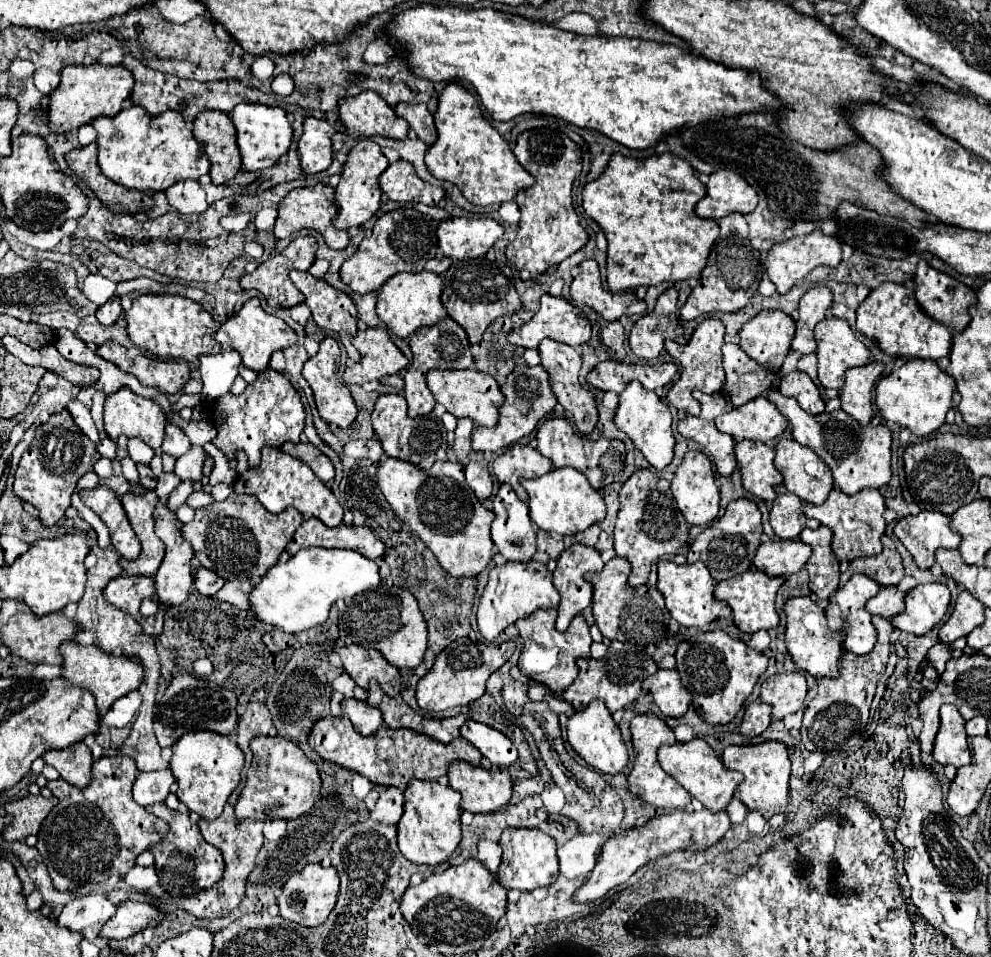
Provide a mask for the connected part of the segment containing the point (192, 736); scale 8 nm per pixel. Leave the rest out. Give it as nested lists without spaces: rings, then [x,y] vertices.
[[[193,731],[183,735],[183,739],[179,739],[171,749],[173,757],[169,761],[169,769],[177,781],[175,795],[199,817],[217,819],[229,795],[241,781],[243,753],[237,743],[227,735],[215,735],[215,731]]]

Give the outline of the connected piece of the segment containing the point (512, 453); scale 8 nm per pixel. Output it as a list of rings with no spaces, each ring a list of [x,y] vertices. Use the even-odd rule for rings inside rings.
[[[521,443],[513,445],[511,449],[507,449],[503,455],[499,455],[499,457],[493,461],[493,473],[495,473],[495,477],[499,479],[499,483],[509,483],[521,501],[527,501],[527,491],[525,491],[525,487],[521,485],[521,481],[523,481],[523,479],[541,477],[541,475],[549,473],[551,469],[553,469],[553,465],[551,465],[551,461],[549,461],[547,457],[543,457],[537,449],[533,449],[533,447],[529,447],[529,445],[521,445]]]

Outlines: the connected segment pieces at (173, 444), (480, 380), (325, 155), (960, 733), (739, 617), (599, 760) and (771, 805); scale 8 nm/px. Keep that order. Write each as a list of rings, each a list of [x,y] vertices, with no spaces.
[[[167,419],[167,423],[165,423],[165,437],[163,437],[163,445],[161,445],[163,453],[179,459],[181,455],[185,455],[189,451],[189,447],[191,447],[191,441],[181,431],[181,427],[177,427],[175,423],[171,423]]]
[[[431,369],[427,373],[427,387],[431,389],[437,403],[441,403],[449,413],[453,413],[457,419],[469,417],[475,421],[475,425],[483,427],[495,427],[499,419],[499,407],[503,405],[503,393],[497,385],[497,381],[481,373],[477,369],[465,369],[465,371],[449,371],[449,369]]]
[[[307,117],[303,123],[303,135],[299,137],[297,151],[301,159],[301,169],[305,173],[325,171],[333,161],[331,135],[335,129],[325,119]]]
[[[943,705],[941,709],[941,725],[933,741],[933,759],[941,765],[955,765],[955,767],[971,763],[965,719],[961,717],[955,705]]]
[[[745,571],[735,579],[725,579],[717,583],[713,593],[717,601],[725,601],[731,607],[733,623],[743,633],[755,633],[755,631],[773,629],[779,625],[779,615],[775,611],[775,595],[777,595],[777,589],[783,585],[783,581],[785,581],[783,577],[769,577],[763,571]]]
[[[591,701],[585,709],[575,711],[567,721],[567,741],[573,747],[573,751],[593,769],[601,773],[621,773],[629,761],[627,745],[621,737],[621,731],[617,723],[611,719],[611,713],[607,711],[603,701]]]
[[[765,741],[759,745],[729,745],[725,747],[721,761],[727,769],[739,771],[745,775],[743,783],[735,789],[737,797],[749,811],[759,811],[765,819],[771,819],[777,813],[785,813],[789,803],[789,773],[791,761],[787,747],[779,741]]]

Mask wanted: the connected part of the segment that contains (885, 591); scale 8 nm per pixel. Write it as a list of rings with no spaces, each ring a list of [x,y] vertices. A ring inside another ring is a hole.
[[[883,587],[875,597],[871,597],[865,605],[865,609],[871,615],[879,615],[883,619],[891,619],[903,611],[903,599],[905,593],[897,591],[895,587]]]

